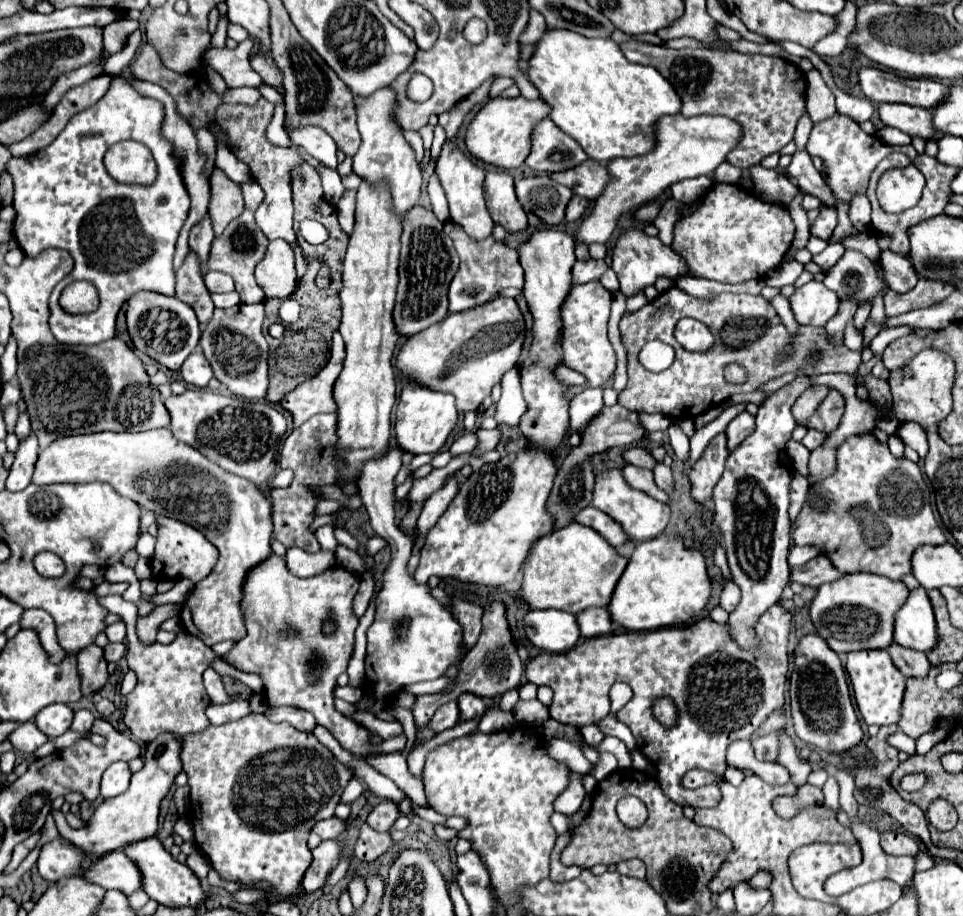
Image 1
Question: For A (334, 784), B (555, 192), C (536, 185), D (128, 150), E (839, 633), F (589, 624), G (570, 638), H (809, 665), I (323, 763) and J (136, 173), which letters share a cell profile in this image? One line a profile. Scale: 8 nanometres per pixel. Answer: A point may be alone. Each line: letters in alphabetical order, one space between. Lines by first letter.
A I
B C
D J
E
F
G
H

